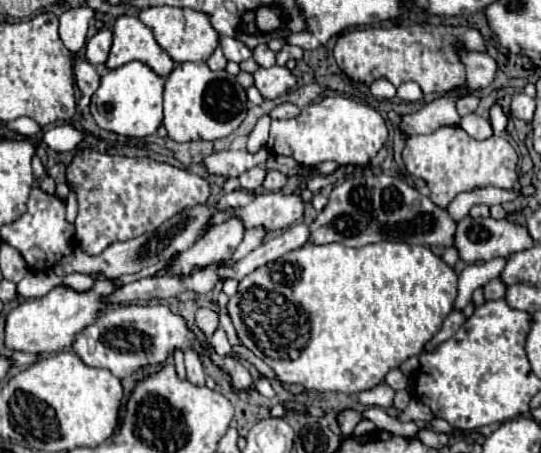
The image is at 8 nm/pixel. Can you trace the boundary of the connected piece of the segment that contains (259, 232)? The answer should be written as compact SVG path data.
M263 226L253 228L253 230L247 230L243 242L239 244L239 248L237 248L227 260L223 260L223 266L233 266L233 262L239 262L241 258L245 258L251 250L255 250L257 246L261 246L261 242L265 240L267 234L269 234L269 232L267 232Z

